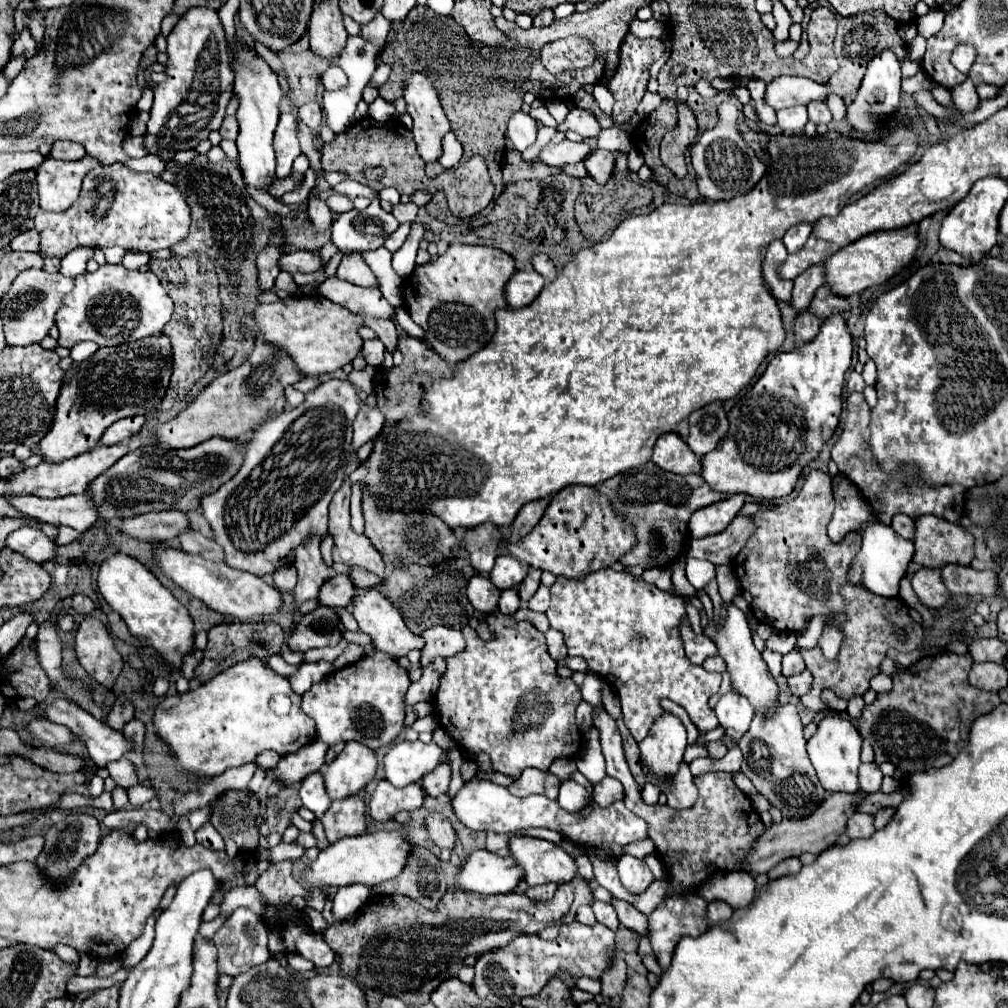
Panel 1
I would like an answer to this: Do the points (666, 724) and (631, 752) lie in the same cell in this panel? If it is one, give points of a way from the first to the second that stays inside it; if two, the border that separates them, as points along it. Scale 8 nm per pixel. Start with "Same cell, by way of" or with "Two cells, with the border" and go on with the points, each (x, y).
Two cells, with the border (638, 744), (640, 762), (642, 763), (642, 768), (645, 772), (644, 776), (646, 779), (646, 783)

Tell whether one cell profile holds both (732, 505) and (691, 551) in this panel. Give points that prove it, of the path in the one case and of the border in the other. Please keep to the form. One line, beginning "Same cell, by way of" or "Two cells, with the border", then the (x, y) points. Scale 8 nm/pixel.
Two cells, with the border (690, 538), (700, 539), (701, 537), (722, 533), (723, 529), (726, 529), (729, 523), (739, 514)

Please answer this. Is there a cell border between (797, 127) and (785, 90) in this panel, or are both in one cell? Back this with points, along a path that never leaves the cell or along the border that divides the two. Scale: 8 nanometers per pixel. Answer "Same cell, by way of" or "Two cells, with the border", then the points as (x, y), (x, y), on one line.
Two cells, with the border (776, 112), (780, 111), (781, 109), (786, 109), (797, 105), (807, 106)

